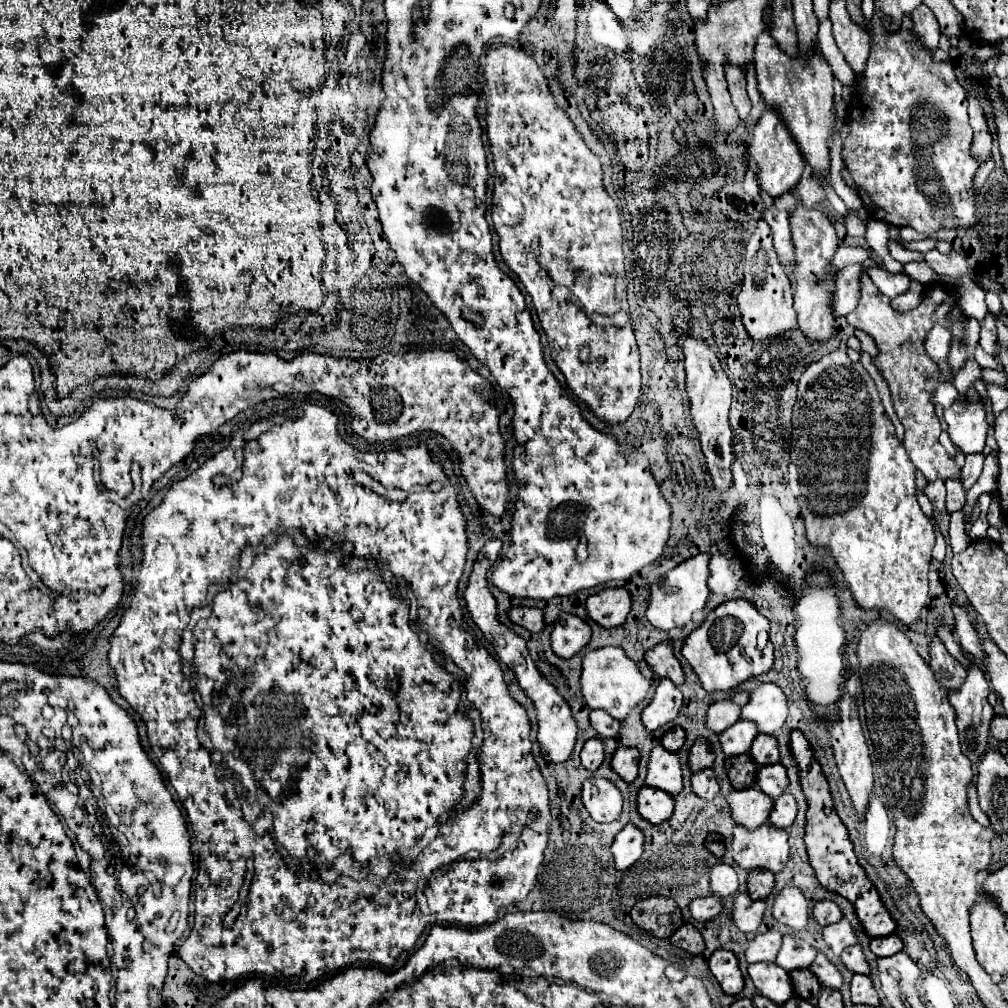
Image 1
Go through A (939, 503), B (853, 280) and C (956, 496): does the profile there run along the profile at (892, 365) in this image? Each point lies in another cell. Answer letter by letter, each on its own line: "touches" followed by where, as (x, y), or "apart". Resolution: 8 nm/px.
A: touches (938, 479)
B: touches (859, 296)
C: touches (953, 479)

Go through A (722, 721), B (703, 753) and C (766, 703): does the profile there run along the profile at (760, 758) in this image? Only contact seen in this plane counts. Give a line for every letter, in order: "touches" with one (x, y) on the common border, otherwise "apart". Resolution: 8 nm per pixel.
A: apart
B: apart
C: touches (767, 734)

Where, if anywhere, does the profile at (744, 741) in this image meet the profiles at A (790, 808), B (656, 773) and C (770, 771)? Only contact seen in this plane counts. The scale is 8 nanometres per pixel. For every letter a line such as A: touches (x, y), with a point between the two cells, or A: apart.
A: apart
B: apart
C: apart

